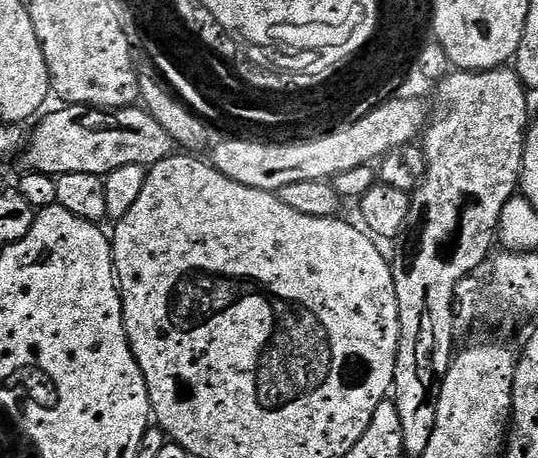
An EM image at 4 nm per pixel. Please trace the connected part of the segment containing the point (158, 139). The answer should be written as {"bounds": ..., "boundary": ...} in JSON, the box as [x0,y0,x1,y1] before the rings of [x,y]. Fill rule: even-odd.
{"bounds":[23,105,175,179],"boundary":[[[80,105],[57,108],[61,109],[46,112],[36,122],[37,130],[23,149],[26,170],[54,179],[63,175],[104,178],[106,173],[119,171],[119,167],[154,165],[174,152],[175,144],[167,131],[141,107],[120,111],[102,111]]]}

